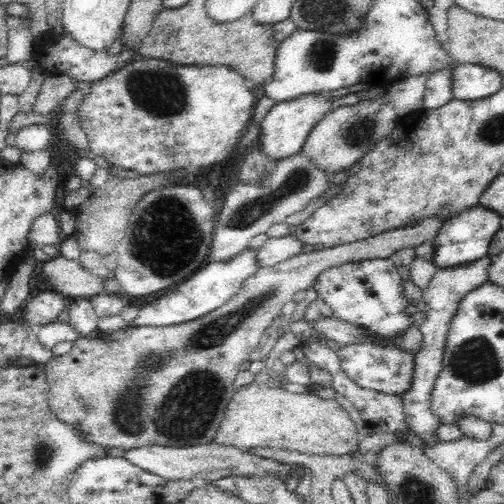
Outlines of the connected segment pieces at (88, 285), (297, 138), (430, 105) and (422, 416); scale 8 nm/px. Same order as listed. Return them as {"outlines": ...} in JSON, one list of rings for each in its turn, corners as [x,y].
{"outlines":[[[[62,256],[42,262],[42,272],[55,292],[75,299],[88,299],[104,293],[102,277],[88,272],[77,260]]],[[[312,93],[276,103],[267,112],[264,120],[261,122],[259,136],[254,145],[262,149],[268,157],[272,157],[277,161],[300,153],[312,128],[318,124],[318,120],[320,120],[326,112],[332,110],[333,100],[332,98],[323,96],[323,94]]],[[[448,63],[444,68],[432,73],[426,82],[426,90],[423,96],[423,108],[434,109],[448,104],[454,99],[452,95],[452,70],[456,63]]],[[[492,258],[476,260],[476,262],[466,263],[452,268],[437,267],[433,279],[423,288],[422,298],[425,302],[424,322],[418,326],[424,335],[420,350],[414,355],[414,370],[412,375],[411,387],[401,394],[403,413],[408,430],[416,434],[425,446],[436,446],[438,439],[434,437],[434,432],[438,430],[440,422],[436,415],[430,411],[430,392],[434,388],[438,374],[442,368],[443,352],[447,341],[447,334],[451,326],[451,321],[457,312],[460,301],[472,289],[478,288],[481,284],[488,281],[488,266]]]]}

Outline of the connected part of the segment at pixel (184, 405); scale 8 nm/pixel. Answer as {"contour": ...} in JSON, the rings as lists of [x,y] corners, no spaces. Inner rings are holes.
{"contour":[[[432,216],[430,218],[424,218],[419,222],[411,225],[410,227],[398,228],[394,230],[387,230],[386,232],[377,234],[377,236],[372,236],[366,238],[362,241],[357,241],[351,244],[342,244],[338,247],[324,248],[320,252],[310,252],[308,254],[300,254],[299,256],[294,256],[285,262],[275,264],[270,267],[260,267],[256,274],[252,274],[242,284],[242,288],[236,292],[226,304],[220,306],[212,312],[208,312],[205,316],[200,316],[196,320],[192,320],[188,323],[176,324],[176,326],[168,327],[154,327],[154,326],[144,326],[144,327],[132,327],[127,326],[118,332],[101,332],[96,331],[92,336],[78,338],[70,344],[70,350],[65,352],[60,356],[55,356],[52,360],[48,360],[41,364],[42,368],[46,373],[47,385],[49,386],[49,395],[47,396],[47,402],[49,403],[49,410],[53,412],[54,415],[58,417],[58,420],[62,420],[66,424],[71,424],[74,428],[77,428],[84,437],[86,442],[93,442],[94,444],[99,444],[106,448],[122,448],[122,450],[130,450],[131,448],[140,448],[144,446],[192,446],[194,444],[210,444],[213,442],[213,438],[216,436],[216,432],[222,419],[224,418],[225,412],[227,410],[228,403],[232,400],[233,394],[237,391],[236,386],[234,386],[234,380],[236,374],[240,371],[240,366],[249,357],[249,354],[253,352],[254,348],[257,348],[262,334],[266,332],[267,328],[270,328],[272,322],[281,315],[284,304],[292,301],[292,296],[300,290],[307,290],[312,286],[313,282],[316,280],[320,272],[328,270],[328,268],[334,268],[338,264],[346,264],[353,261],[362,260],[373,260],[373,259],[390,259],[392,254],[397,251],[402,251],[403,249],[414,249],[424,242],[432,243],[436,239],[436,234],[445,224],[445,220],[441,216]]]}

